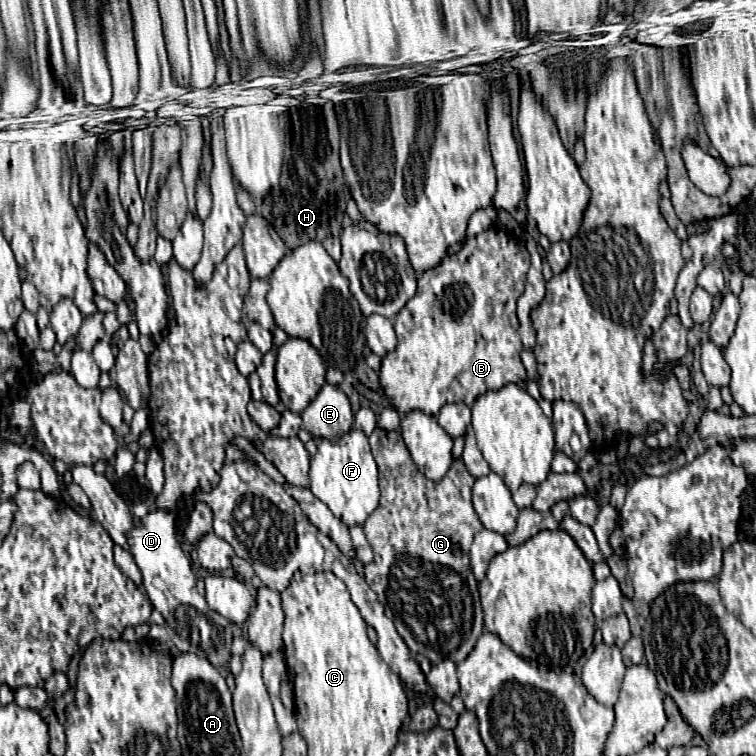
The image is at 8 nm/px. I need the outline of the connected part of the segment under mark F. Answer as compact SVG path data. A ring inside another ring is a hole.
M359 429L349 431L337 443L329 443L327 439L319 441L317 453L311 457L309 471L311 493L323 501L331 513L341 519L343 525L363 525L365 519L377 509L379 503L379 485L377 485L377 465L373 461L367 435Z

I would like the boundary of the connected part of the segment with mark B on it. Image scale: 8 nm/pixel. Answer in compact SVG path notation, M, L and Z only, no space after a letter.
M487 229L469 239L459 253L425 271L417 279L415 297L407 301L405 309L401 309L395 319L395 333L399 339L397 347L383 357L379 373L381 387L399 413L419 409L437 415L445 403L473 405L473 401L489 389L495 391L503 385L525 381L527 375L519 357L521 339L517 333L519 323L515 303L523 293L529 263L531 257L521 239L511 237L505 229Z

